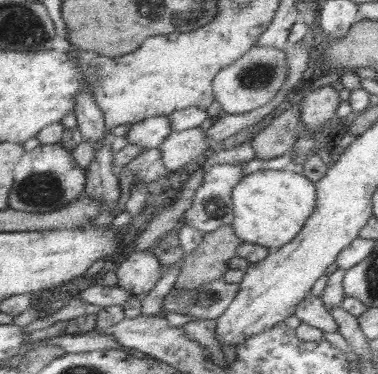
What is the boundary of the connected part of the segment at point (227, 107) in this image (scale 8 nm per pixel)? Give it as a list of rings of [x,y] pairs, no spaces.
[[[255,46],[240,61],[224,68],[216,76],[215,92],[217,101],[226,114],[240,115],[256,111],[276,99],[287,84],[289,66],[287,49],[276,46]]]

